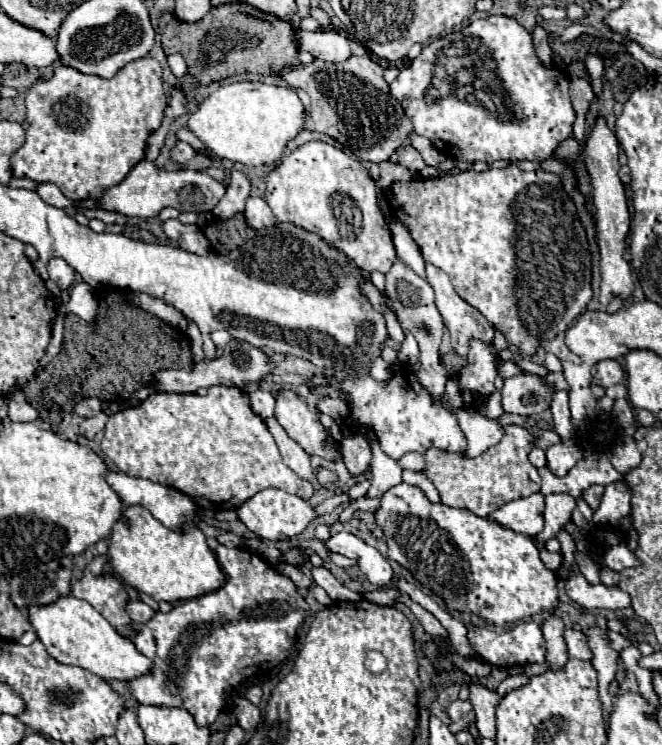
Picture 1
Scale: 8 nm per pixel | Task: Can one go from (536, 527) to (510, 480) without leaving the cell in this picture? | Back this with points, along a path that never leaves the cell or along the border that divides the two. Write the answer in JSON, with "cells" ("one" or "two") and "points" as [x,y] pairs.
{"cells":"two","points":[[490,516],[490,513],[500,509],[502,505],[510,501],[525,499],[534,493],[540,492]]}

